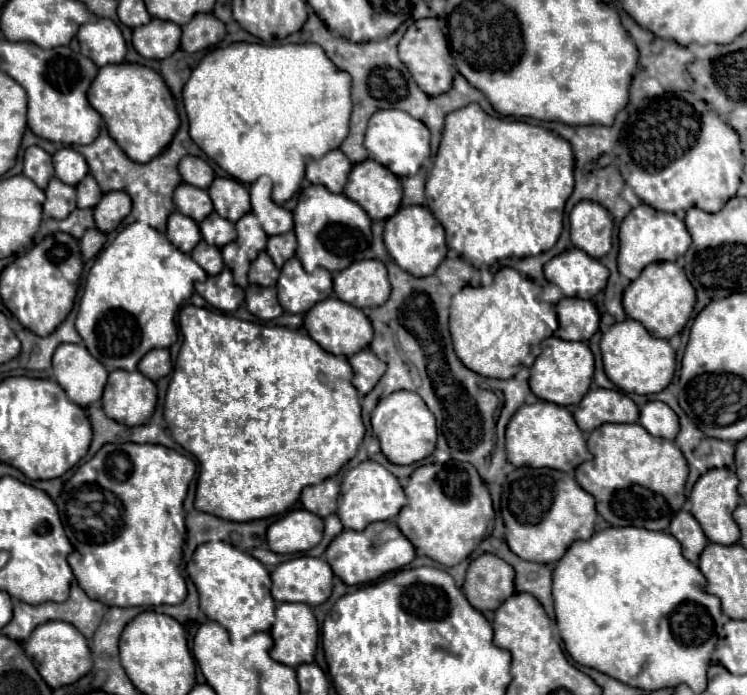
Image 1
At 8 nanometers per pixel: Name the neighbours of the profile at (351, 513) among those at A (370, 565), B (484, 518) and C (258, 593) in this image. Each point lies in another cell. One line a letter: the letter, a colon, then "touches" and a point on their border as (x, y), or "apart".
A: touches (369, 524)
B: touches (405, 504)
C: apart

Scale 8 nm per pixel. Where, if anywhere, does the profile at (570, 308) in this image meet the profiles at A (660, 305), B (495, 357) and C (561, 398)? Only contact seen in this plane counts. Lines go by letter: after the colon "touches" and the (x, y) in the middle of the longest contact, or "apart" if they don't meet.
A: apart
B: touches (556, 318)
C: touches (569, 340)

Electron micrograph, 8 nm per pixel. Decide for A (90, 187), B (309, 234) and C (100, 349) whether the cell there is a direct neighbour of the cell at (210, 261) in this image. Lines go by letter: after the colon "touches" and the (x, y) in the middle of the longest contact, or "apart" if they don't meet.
A: apart
B: apart
C: touches (198, 264)

